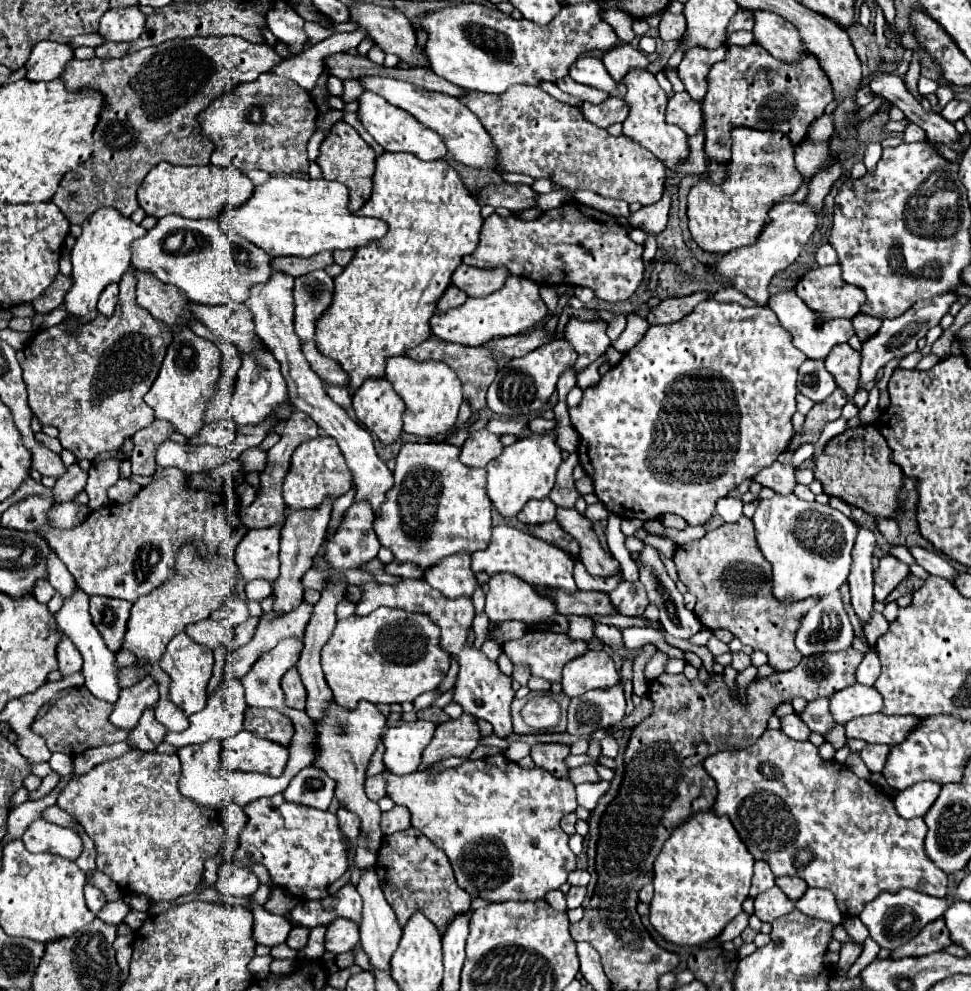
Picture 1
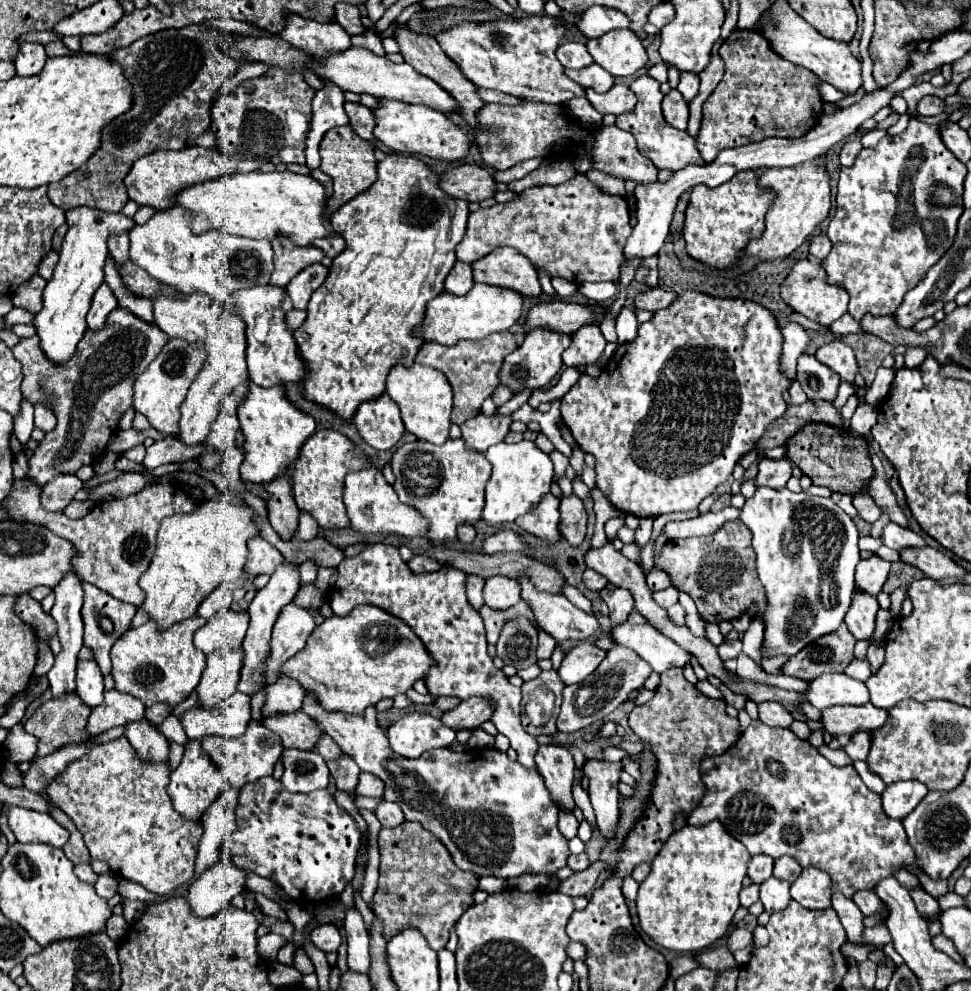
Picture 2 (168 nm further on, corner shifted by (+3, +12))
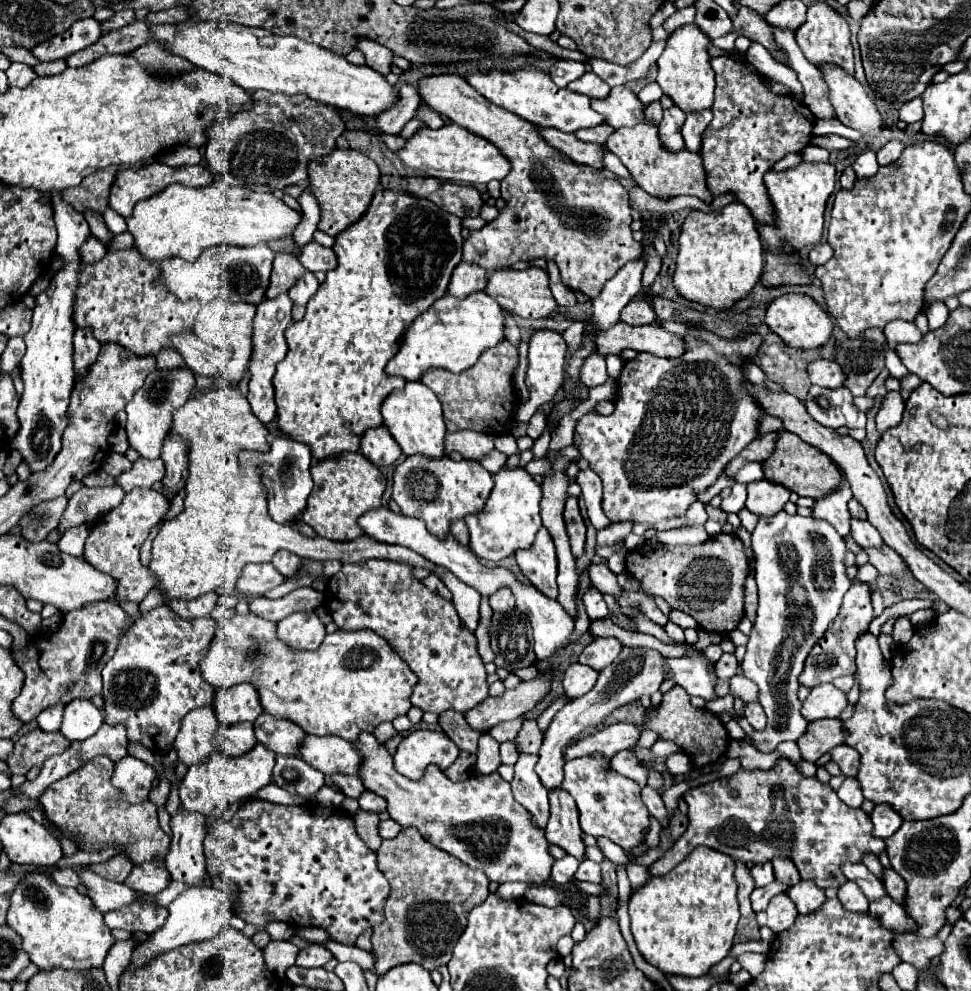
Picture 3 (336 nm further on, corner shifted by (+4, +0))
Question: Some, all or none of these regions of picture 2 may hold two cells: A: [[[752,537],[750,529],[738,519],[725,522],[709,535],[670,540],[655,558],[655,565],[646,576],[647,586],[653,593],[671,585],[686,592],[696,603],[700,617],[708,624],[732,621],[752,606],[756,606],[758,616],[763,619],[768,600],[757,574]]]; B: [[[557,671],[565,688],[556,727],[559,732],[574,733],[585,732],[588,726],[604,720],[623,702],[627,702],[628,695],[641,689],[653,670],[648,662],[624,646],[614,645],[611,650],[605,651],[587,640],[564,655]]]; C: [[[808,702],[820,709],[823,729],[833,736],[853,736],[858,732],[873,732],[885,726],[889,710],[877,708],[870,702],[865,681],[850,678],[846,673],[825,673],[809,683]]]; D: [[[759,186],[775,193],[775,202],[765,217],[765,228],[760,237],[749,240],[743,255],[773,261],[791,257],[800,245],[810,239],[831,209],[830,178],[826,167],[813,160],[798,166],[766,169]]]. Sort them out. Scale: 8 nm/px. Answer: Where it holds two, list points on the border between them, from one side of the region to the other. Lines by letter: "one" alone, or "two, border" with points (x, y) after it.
A: two, border (655, 565), (670, 576), (673, 584)
B: two, border (607, 651), (597, 668), (586, 679), (580, 683), (565, 685)
C: two, border (869, 702), (832, 705), (822, 711)
D: one

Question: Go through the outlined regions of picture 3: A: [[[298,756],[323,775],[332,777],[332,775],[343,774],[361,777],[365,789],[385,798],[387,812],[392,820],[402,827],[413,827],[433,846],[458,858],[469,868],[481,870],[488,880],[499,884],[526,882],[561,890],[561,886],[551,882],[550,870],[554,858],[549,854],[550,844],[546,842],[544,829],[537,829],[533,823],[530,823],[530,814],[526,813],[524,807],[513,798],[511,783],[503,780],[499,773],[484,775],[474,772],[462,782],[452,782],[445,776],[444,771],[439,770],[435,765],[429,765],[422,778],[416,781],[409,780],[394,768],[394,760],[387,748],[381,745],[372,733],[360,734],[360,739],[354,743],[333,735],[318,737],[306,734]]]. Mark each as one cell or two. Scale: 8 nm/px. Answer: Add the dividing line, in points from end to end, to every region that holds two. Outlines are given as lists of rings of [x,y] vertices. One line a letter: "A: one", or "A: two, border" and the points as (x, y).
A: two, border (354, 743), (353, 745), (362, 757), (362, 762), (358, 769), (360, 776)

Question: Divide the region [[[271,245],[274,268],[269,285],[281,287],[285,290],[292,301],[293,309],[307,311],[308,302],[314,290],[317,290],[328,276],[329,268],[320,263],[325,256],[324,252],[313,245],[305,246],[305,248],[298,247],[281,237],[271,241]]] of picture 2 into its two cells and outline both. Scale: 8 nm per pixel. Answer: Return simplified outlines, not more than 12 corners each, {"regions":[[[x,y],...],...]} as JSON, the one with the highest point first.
{"regions":[[[271,241],[269,285],[283,290],[300,270],[325,256],[316,246]],[[310,264],[284,290],[293,309],[307,311],[329,268]]]}

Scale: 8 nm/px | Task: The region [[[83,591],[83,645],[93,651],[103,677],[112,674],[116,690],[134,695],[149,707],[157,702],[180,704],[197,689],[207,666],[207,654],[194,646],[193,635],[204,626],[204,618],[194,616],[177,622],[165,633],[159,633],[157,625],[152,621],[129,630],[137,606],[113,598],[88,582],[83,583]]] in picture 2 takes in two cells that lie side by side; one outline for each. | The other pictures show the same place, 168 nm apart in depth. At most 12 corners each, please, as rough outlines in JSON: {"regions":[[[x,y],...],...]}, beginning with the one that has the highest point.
{"regions":[[[83,583],[84,642],[103,677],[137,606]],[[194,616],[159,633],[152,621],[110,649],[116,690],[146,707],[184,702],[207,654]]]}

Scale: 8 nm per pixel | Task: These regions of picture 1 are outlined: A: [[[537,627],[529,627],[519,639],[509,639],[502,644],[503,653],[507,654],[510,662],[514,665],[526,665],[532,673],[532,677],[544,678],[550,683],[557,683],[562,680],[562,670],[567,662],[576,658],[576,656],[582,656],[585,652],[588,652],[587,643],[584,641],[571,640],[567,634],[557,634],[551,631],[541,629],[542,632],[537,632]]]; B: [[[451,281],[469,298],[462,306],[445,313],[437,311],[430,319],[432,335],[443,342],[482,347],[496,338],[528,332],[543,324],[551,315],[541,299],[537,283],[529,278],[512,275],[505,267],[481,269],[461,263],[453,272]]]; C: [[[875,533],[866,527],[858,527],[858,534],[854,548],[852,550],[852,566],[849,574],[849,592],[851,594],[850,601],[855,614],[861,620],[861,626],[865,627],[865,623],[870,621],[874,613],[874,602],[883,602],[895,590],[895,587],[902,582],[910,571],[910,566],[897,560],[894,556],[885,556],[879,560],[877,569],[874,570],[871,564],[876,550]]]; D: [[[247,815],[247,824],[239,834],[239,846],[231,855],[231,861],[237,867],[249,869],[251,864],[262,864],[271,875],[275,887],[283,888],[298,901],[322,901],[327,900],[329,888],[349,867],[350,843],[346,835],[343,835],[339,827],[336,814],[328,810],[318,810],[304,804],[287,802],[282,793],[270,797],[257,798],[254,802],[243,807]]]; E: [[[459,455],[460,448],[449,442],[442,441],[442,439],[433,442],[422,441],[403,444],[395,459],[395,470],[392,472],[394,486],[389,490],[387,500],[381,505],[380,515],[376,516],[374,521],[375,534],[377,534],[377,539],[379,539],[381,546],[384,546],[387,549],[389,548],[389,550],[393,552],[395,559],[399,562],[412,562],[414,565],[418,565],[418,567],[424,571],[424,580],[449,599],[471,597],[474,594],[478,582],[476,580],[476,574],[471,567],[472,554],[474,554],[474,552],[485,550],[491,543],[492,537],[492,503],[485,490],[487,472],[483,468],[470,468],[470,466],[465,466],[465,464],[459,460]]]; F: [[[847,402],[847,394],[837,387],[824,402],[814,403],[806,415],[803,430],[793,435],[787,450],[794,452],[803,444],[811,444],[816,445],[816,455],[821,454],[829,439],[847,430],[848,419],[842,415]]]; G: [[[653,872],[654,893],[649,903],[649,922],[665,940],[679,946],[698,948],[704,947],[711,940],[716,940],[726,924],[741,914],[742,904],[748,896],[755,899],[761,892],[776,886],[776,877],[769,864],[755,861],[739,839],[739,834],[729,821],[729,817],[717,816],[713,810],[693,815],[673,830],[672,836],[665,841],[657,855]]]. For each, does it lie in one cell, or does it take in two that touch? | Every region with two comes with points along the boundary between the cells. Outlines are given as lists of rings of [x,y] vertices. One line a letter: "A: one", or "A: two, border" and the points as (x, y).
A: one
B: two, border (512, 275), (495, 291), (484, 296), (469, 297)
C: two, border (874, 570), (873, 598), (875, 600)
D: one
E: two, border (471, 554), (463, 551), (454, 553), (443, 557), (424, 571)
F: two, border (841, 415), (830, 421), (823, 428), (816, 444)
G: two, border (756, 861), (753, 865), (748, 895)

